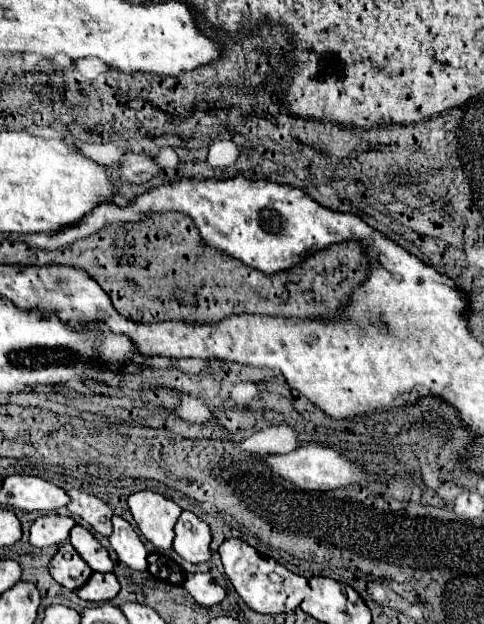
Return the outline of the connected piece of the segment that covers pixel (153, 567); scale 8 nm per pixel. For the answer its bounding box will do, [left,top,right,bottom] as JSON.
[148,553,186,585]

